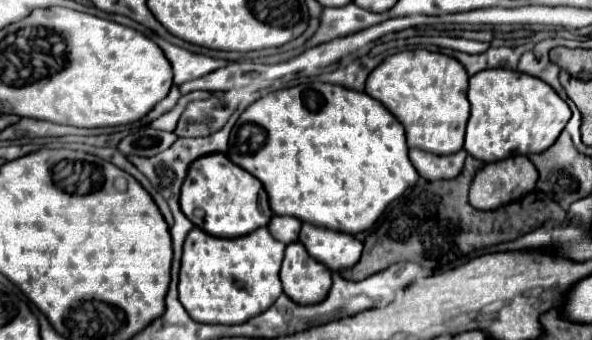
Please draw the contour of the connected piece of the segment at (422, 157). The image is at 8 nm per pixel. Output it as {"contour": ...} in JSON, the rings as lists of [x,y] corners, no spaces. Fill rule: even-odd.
{"contour":[[[418,148],[410,150],[410,160],[418,174],[426,180],[444,180],[444,178],[454,178],[462,172],[464,160],[466,160],[466,150],[460,150],[450,156],[436,156]]]}

